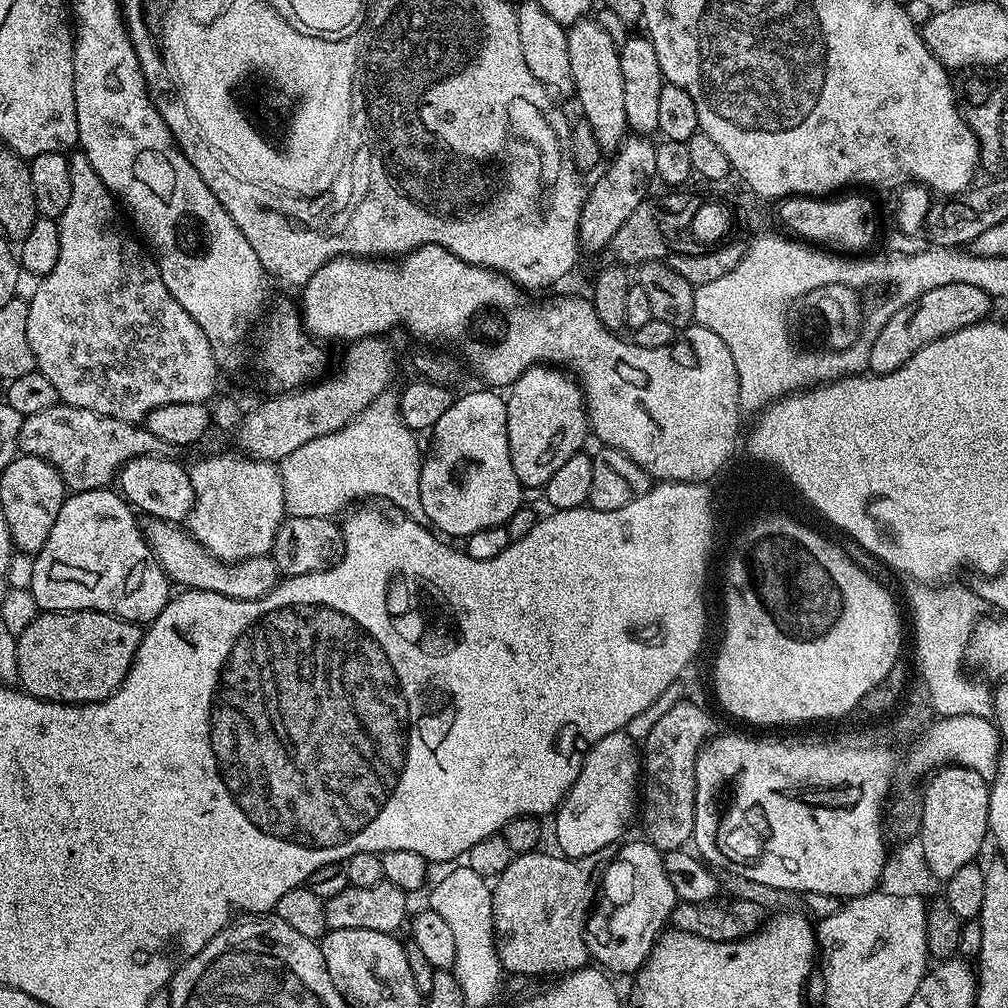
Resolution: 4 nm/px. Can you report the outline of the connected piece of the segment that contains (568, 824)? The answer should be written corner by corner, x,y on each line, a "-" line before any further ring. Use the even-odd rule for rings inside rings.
627,731
606,734
602,742
598,742
584,755
582,770
578,770
578,778
574,778
574,786
564,795
564,800
554,813
556,819
556,844
563,855
577,860
586,854
594,854
594,850
602,850
619,845
625,839
624,831
638,816
638,793
642,788
642,752
637,741
628,737

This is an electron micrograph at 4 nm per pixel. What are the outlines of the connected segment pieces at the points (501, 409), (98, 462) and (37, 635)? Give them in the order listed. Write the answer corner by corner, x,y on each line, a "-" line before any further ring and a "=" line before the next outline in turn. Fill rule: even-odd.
496,390
483,391
457,395
450,410
446,410
446,414
442,414
442,418
438,418
438,422
430,429
432,445
426,448
426,455
420,465
420,497
424,520
433,529
436,527
437,533
445,532
448,536
466,538
470,534
478,534
478,530
507,525
513,514
522,507
523,500
520,499
526,495
510,462
505,397
=
63,402
56,403
50,410
38,410
38,414
25,416
20,431
20,452
54,465
60,471
65,489
72,492
109,487
126,462
139,456
164,454
169,448
169,444
154,438
146,426
99,416
=
40,612
16,638
19,687
39,700
55,704
96,704
112,696
132,669
142,628
105,612

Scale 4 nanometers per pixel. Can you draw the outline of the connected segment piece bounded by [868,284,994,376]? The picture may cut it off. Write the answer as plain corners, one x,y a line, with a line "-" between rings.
951,284
926,290
926,294
922,294
915,304
895,312
890,322
882,326
878,338
874,338
874,346
870,346
868,368
877,376
898,370
914,353
922,350
922,346
946,334
954,334
966,326
974,326
981,320
989,319
991,312
988,311
991,310
992,304
993,297
989,296
986,290
980,290
978,286

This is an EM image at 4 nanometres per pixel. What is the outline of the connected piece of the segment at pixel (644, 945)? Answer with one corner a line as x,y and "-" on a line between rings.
629,839
616,848
616,859
608,864
602,881
602,900
604,896
605,902
608,903
608,916
599,920
596,914
589,915
588,923
584,929
584,941
588,947
589,957
609,974
615,974
615,972
635,974
639,972
641,966
648,961
648,955
652,953
652,948
658,937
665,931
666,925
664,923
671,918
672,911
678,907
674,886
670,886
670,878
666,878
662,853
648,843
647,839
639,839
632,841

